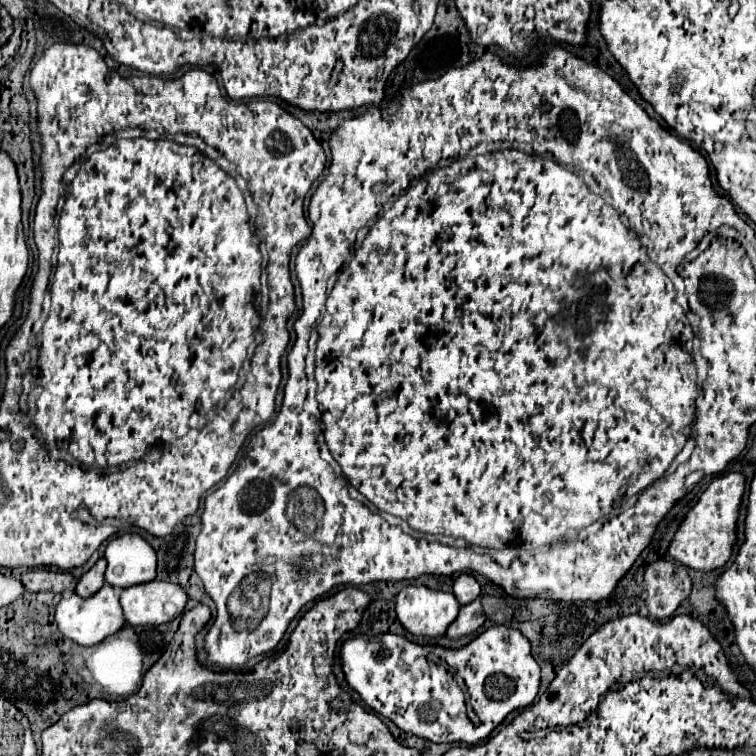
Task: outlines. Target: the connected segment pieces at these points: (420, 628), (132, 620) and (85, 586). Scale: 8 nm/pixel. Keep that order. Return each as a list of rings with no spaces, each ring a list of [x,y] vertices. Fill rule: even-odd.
[[[425,586],[403,588],[395,602],[397,620],[413,636],[441,638],[459,614],[459,602],[453,594]]]
[[[145,582],[121,592],[121,606],[131,626],[159,626],[185,610],[187,592],[171,582]]]
[[[101,558],[79,582],[77,582],[77,586],[75,586],[75,592],[81,596],[81,598],[89,598],[89,596],[93,596],[103,584],[105,584],[105,578],[103,578],[103,574],[105,574],[105,566],[107,566],[107,562],[105,562],[105,558]]]

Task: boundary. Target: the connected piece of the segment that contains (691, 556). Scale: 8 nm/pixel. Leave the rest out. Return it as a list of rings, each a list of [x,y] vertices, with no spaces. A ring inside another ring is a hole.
[[[729,472],[715,478],[699,498],[699,504],[691,508],[691,512],[685,516],[683,524],[679,526],[669,546],[669,554],[675,560],[679,560],[683,566],[701,572],[723,568],[731,558],[733,544],[737,542],[737,518],[739,518],[743,492],[745,492],[745,476],[741,472]]]

